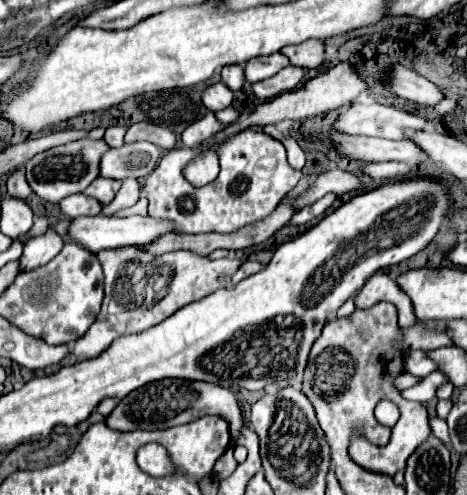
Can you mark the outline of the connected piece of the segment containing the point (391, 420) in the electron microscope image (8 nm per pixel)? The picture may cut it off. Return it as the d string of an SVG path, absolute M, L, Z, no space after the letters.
M380 402L376 406L376 420L388 428L392 428L396 424L396 420L400 418L400 410L394 402Z

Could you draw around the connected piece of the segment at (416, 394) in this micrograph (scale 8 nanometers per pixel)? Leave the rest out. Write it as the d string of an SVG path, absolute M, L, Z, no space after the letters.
M432 372L426 378L422 378L420 384L416 384L416 386L412 386L408 390L402 390L402 398L416 400L416 402L424 404L424 402L432 400L434 394L436 394L436 388L442 386L442 384L446 384L446 382L448 382L448 378L440 376L440 372Z

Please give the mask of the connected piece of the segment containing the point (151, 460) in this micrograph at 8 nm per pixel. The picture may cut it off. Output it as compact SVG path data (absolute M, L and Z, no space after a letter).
M146 444L138 450L138 466L152 476L166 476L174 474L174 464L170 462L168 450L160 444Z

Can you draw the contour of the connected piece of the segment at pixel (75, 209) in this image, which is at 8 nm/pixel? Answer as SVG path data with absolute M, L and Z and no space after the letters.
M76 194L76 196L68 196L64 198L60 204L60 210L64 216L68 218L78 218L78 216L96 216L102 212L102 204L96 198L84 196L84 194Z

